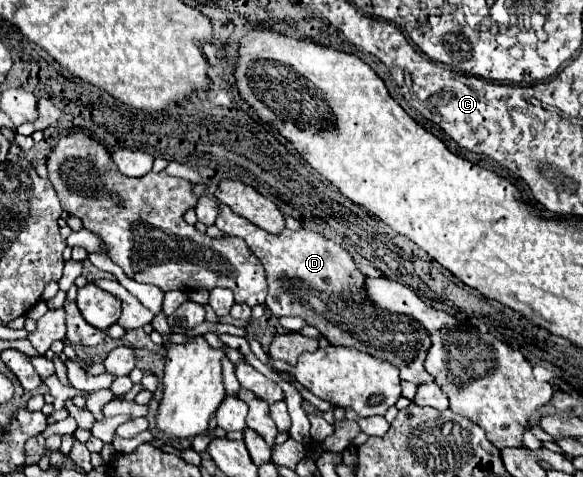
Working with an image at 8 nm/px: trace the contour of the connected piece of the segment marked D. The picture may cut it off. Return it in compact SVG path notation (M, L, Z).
M226 204L220 206L216 226L228 234L246 240L248 248L260 258L268 276L268 298L266 308L274 316L300 316L308 326L314 326L332 346L342 344L368 352L374 358L390 360L400 370L400 380L412 382L416 386L434 382L434 378L424 370L424 358L430 348L430 334L406 318L406 314L386 314L378 310L366 298L366 274L362 274L346 248L324 238L312 230L288 230L280 234L270 234L260 230L244 216L234 214Z

